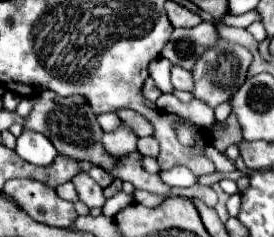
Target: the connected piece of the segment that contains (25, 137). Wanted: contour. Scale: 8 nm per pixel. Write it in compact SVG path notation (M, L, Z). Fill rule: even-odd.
M24 130L22 136L18 138L16 154L22 160L36 164L36 166L52 164L58 156L56 148L50 144L50 140L46 136L42 136L40 132L28 132L28 130Z

